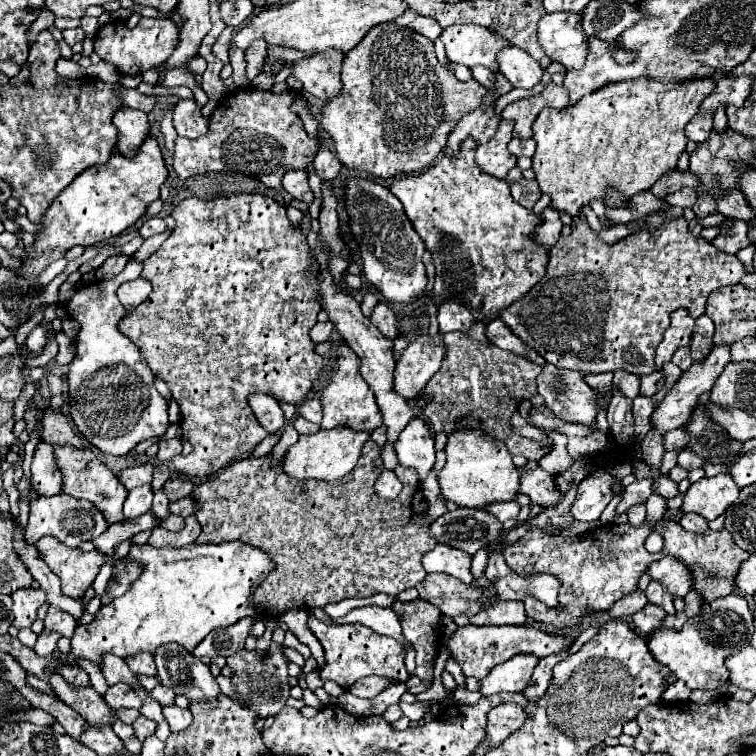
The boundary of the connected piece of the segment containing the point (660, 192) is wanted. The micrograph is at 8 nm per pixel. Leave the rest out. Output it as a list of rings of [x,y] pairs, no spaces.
[[[673,168],[673,170],[667,172],[665,176],[661,176],[661,180],[657,180],[657,184],[653,184],[651,192],[653,192],[655,196],[659,196],[659,198],[665,198],[667,194],[671,194],[671,192],[675,192],[675,190],[681,190],[681,188],[685,188],[685,186],[689,186],[689,188],[693,188],[693,190],[699,192],[699,190],[701,190],[699,176],[693,174],[691,170],[681,172],[681,170],[677,170],[677,168]]]

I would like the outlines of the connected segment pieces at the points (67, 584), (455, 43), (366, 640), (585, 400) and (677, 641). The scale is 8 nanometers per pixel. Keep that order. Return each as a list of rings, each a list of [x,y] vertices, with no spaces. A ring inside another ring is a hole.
[[[53,536],[41,538],[37,542],[37,548],[51,572],[59,576],[63,594],[71,598],[83,598],[105,562],[101,552],[83,552],[79,548],[69,548]]]
[[[455,24],[451,28],[445,28],[441,40],[445,44],[449,60],[467,68],[481,64],[489,70],[499,68],[497,52],[509,46],[503,36],[479,24]]]
[[[309,618],[309,628],[325,650],[325,666],[321,668],[321,680],[333,680],[343,688],[349,688],[359,678],[365,678],[371,674],[397,680],[397,682],[409,680],[409,672],[405,670],[405,662],[403,662],[405,658],[403,644],[397,642],[395,638],[381,636],[359,622],[335,626],[335,624],[325,624],[317,618]]]
[[[545,364],[541,376],[537,376],[537,388],[547,408],[553,408],[563,420],[595,424],[599,412],[597,396],[583,380],[581,372]]]
[[[729,594],[701,606],[701,612],[687,620],[681,630],[661,628],[649,638],[651,656],[667,666],[691,690],[713,690],[729,680],[723,660],[749,644],[753,634],[753,612],[741,594]]]

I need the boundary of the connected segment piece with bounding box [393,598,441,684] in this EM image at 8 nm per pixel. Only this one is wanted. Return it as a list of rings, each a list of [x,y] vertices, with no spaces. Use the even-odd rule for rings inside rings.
[[[421,598],[415,602],[395,600],[393,612],[399,616],[405,640],[409,640],[416,651],[416,668],[413,674],[419,676],[421,682],[431,684],[441,644],[439,608]]]

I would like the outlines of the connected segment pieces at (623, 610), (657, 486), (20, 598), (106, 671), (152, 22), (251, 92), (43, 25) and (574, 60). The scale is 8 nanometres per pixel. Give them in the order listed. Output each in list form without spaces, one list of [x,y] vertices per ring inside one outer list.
[[[635,590],[633,594],[627,594],[627,596],[623,596],[621,600],[617,600],[617,602],[609,608],[607,614],[609,614],[611,618],[629,618],[629,616],[633,616],[635,612],[643,610],[647,604],[649,604],[649,600],[647,600],[645,592]]]
[[[661,476],[661,480],[653,480],[653,492],[661,494],[663,498],[673,498],[679,494],[677,484],[667,476]]]
[[[27,588],[27,590],[21,590],[21,592],[13,592],[13,626],[17,630],[21,628],[27,628],[35,622],[37,618],[37,610],[45,604],[45,592],[39,588],[39,590],[33,590],[33,588]]]
[[[105,654],[105,656],[103,656],[103,662],[101,662],[101,672],[103,672],[103,676],[105,676],[105,680],[107,680],[109,686],[111,686],[111,684],[117,684],[117,682],[121,680],[121,682],[135,684],[135,690],[141,694],[143,700],[145,700],[145,696],[149,694],[149,692],[137,682],[137,678],[133,676],[133,672],[127,668],[125,660],[119,658],[119,656]]]
[[[141,18],[137,28],[129,30],[123,28],[123,24],[107,24],[97,32],[97,40],[95,40],[95,52],[107,60],[117,64],[117,68],[123,74],[143,74],[151,68],[157,68],[161,64],[165,64],[165,60],[173,54],[173,50],[177,48],[177,40],[179,40],[179,28],[171,18]]]
[[[253,86],[233,90],[227,94],[209,116],[209,132],[195,140],[177,138],[173,170],[177,178],[187,180],[197,174],[207,172],[243,172],[247,176],[257,176],[265,186],[281,186],[281,176],[289,166],[307,168],[319,146],[325,142],[319,136],[309,138],[303,130],[299,116],[291,110],[295,96],[303,92],[265,92]]]
[[[47,8],[41,12],[41,16],[33,22],[33,32],[29,32],[29,36],[33,36],[33,38],[37,38],[37,34],[41,32],[41,30],[47,30],[51,24],[53,24],[53,20],[55,20],[55,14],[53,12],[49,12]]]
[[[573,12],[545,14],[537,28],[539,44],[545,48],[547,56],[567,70],[583,68],[589,44],[581,28],[581,16]]]

